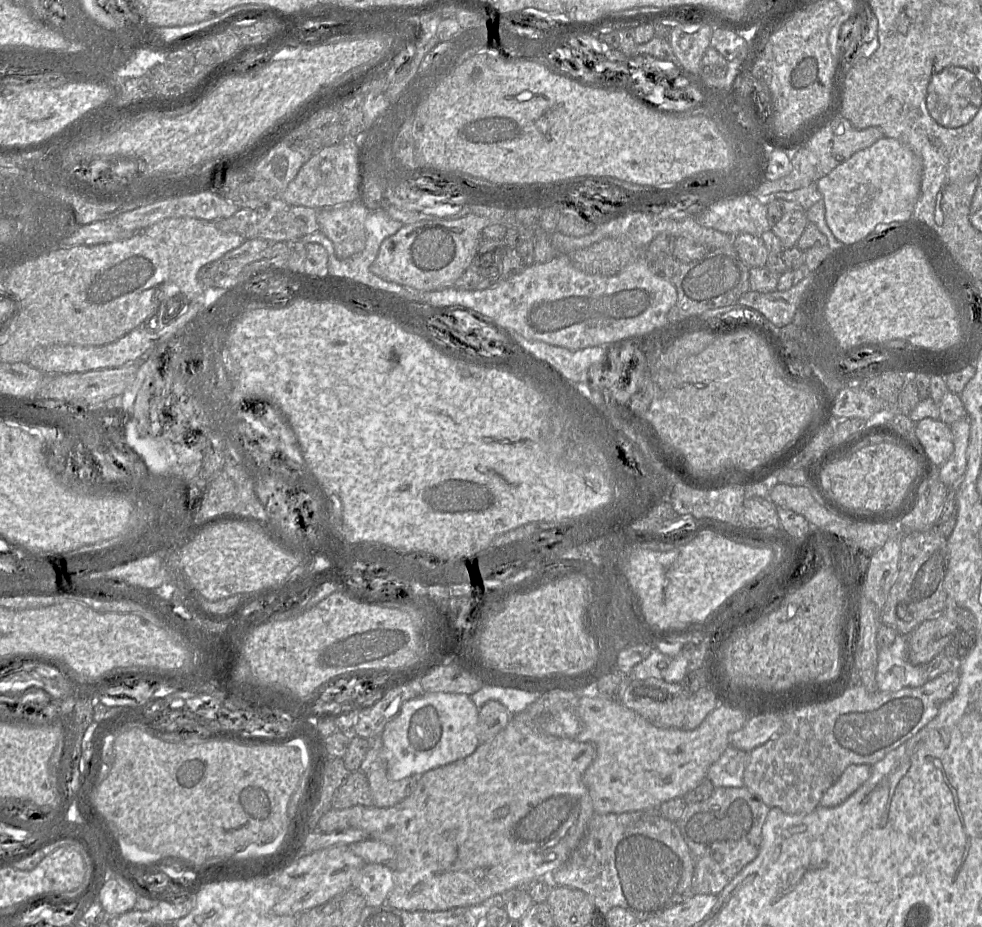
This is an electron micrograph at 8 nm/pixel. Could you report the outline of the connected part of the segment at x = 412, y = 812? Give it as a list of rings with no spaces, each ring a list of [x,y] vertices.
[[[525,710],[516,715],[511,715],[508,725],[489,742],[481,742],[471,755],[424,773],[415,790],[398,804],[387,808],[355,805],[342,810],[331,809],[320,818],[318,829],[323,833],[331,833],[356,828],[366,832],[368,839],[381,841],[396,851],[395,865],[392,869],[394,888],[386,900],[386,903],[391,907],[406,911],[444,911],[477,905],[496,895],[518,887],[526,887],[538,880],[548,879],[556,869],[570,858],[579,845],[589,821],[595,814],[589,791],[583,782],[583,775],[596,758],[596,753],[597,748],[594,743],[559,738],[542,733]]]

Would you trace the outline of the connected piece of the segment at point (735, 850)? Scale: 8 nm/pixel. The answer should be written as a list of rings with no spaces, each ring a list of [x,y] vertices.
[[[745,786],[717,787],[707,799],[686,805],[683,815],[676,821],[681,835],[694,860],[691,894],[719,895],[728,883],[758,855],[762,842],[762,827],[770,807],[758,799]]]

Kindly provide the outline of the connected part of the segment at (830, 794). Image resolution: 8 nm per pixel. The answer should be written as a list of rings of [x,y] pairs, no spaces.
[[[851,764],[840,777],[824,792],[819,805],[835,807],[843,803],[870,777],[871,766],[868,764]]]

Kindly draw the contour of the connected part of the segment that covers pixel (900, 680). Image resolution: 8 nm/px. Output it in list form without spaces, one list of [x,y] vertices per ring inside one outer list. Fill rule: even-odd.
[[[898,634],[888,648],[878,650],[876,682],[881,692],[920,687],[927,682],[926,665],[914,665],[908,659],[907,636]]]

